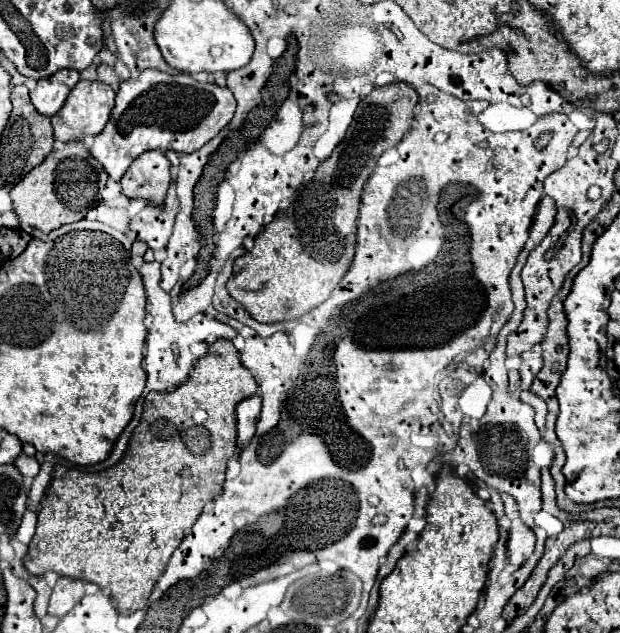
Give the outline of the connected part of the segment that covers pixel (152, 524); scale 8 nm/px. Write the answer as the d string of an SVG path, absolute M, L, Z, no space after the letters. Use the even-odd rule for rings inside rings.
M217 340L209 346L207 350L207 356L205 358L199 358L199 362L195 364L189 380L185 384L181 384L177 390L165 394L165 392L149 392L145 396L145 408L143 408L143 416L141 416L141 422L139 426L133 430L133 436L129 440L129 446L127 446L127 452L123 456L123 460L107 470L101 470L101 472L81 472L81 470L75 470L75 468L65 468L65 466L55 466L55 472L53 472L53 480L49 484L49 490L47 490L47 496L45 496L45 502L41 504L41 510L39 510L39 518L37 518L37 532L29 544L29 554L25 558L25 568L33 574L33 576L43 576L47 570L53 570L57 572L59 576L69 576L69 578L81 578L81 580L87 580L87 582L93 582L93 584L99 584L105 592L109 592L109 596L115 600L117 604L117 610L121 614L133 614L141 608L147 608L149 604L149 594L157 582L157 578L161 576L161 572L165 570L173 550L181 544L181 540L189 534L193 522L199 518L199 514L203 512L203 506L217 498L221 494L221 484L225 480L225 470L227 470L227 460L235 454L235 438L237 438L237 430L235 430L235 424L237 424L237 418L235 418L235 406L237 402L253 396L257 390L257 382L253 378L253 374L241 364L239 360L239 354L237 354L237 348L233 346L231 340ZM201 426L207 430L209 434L209 442L201 442Z

